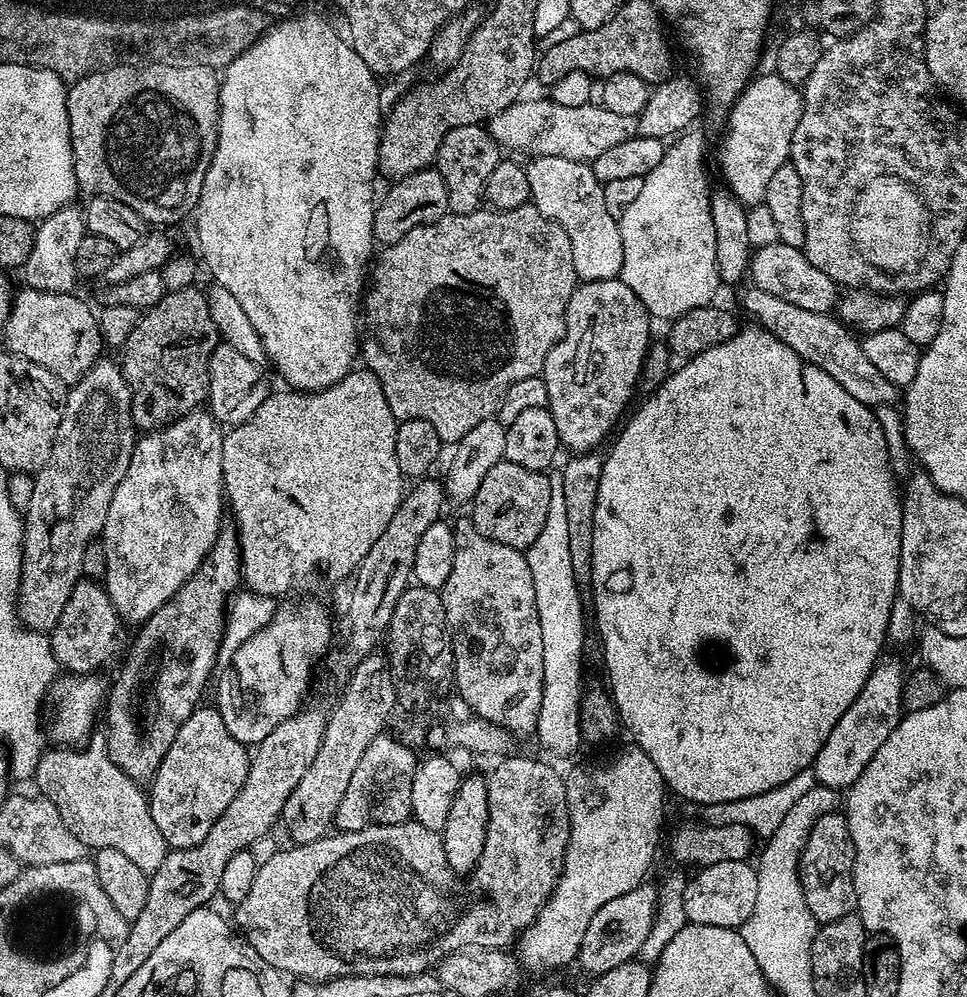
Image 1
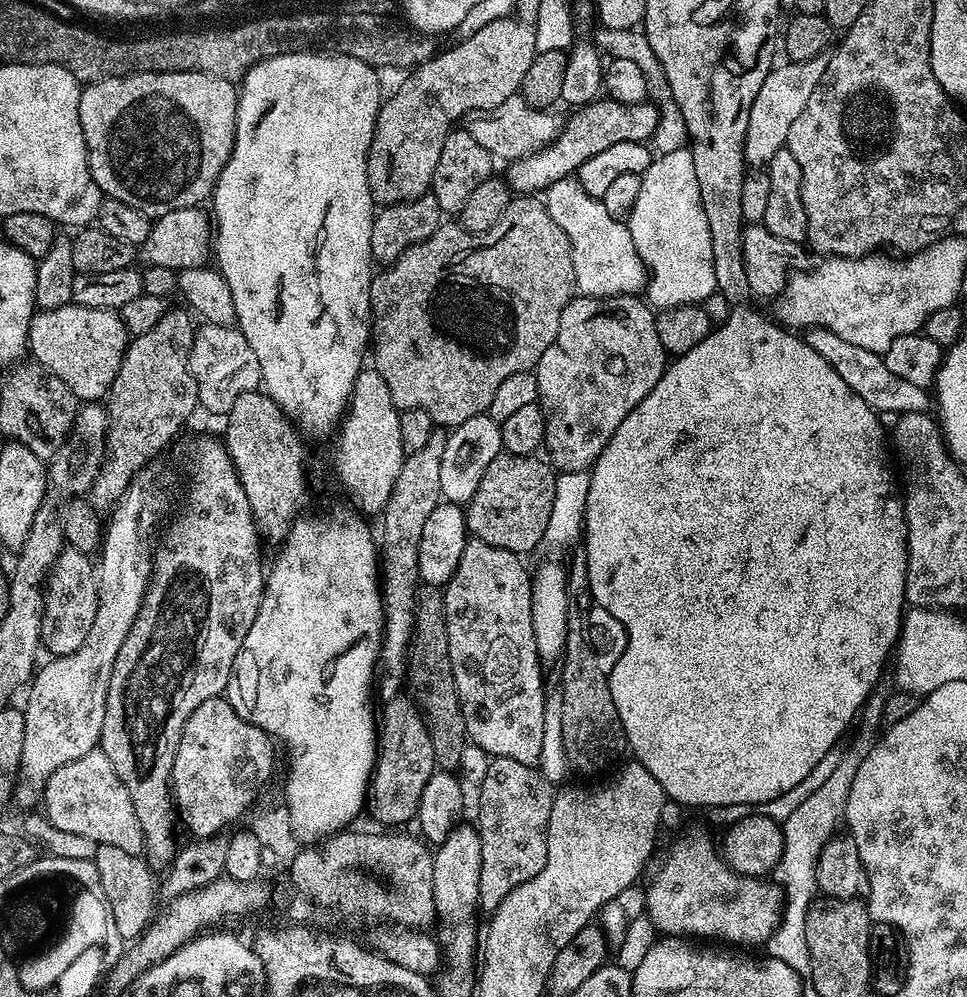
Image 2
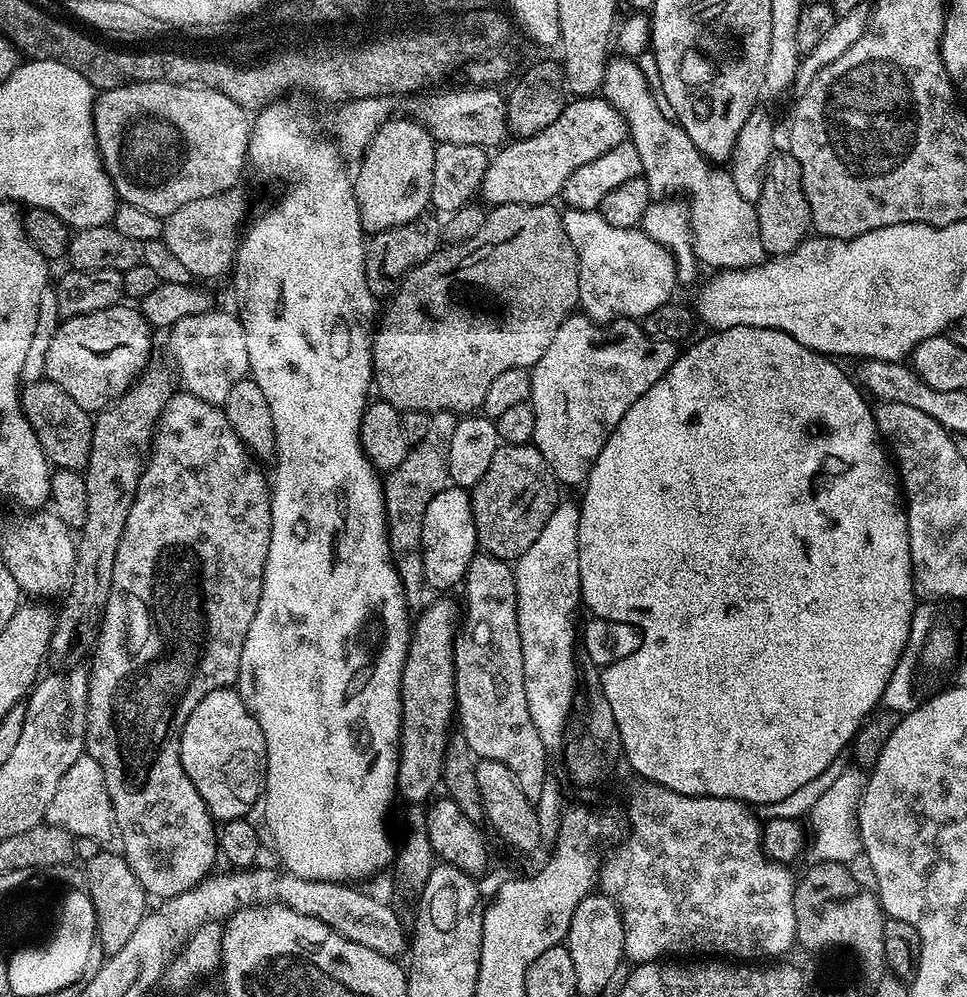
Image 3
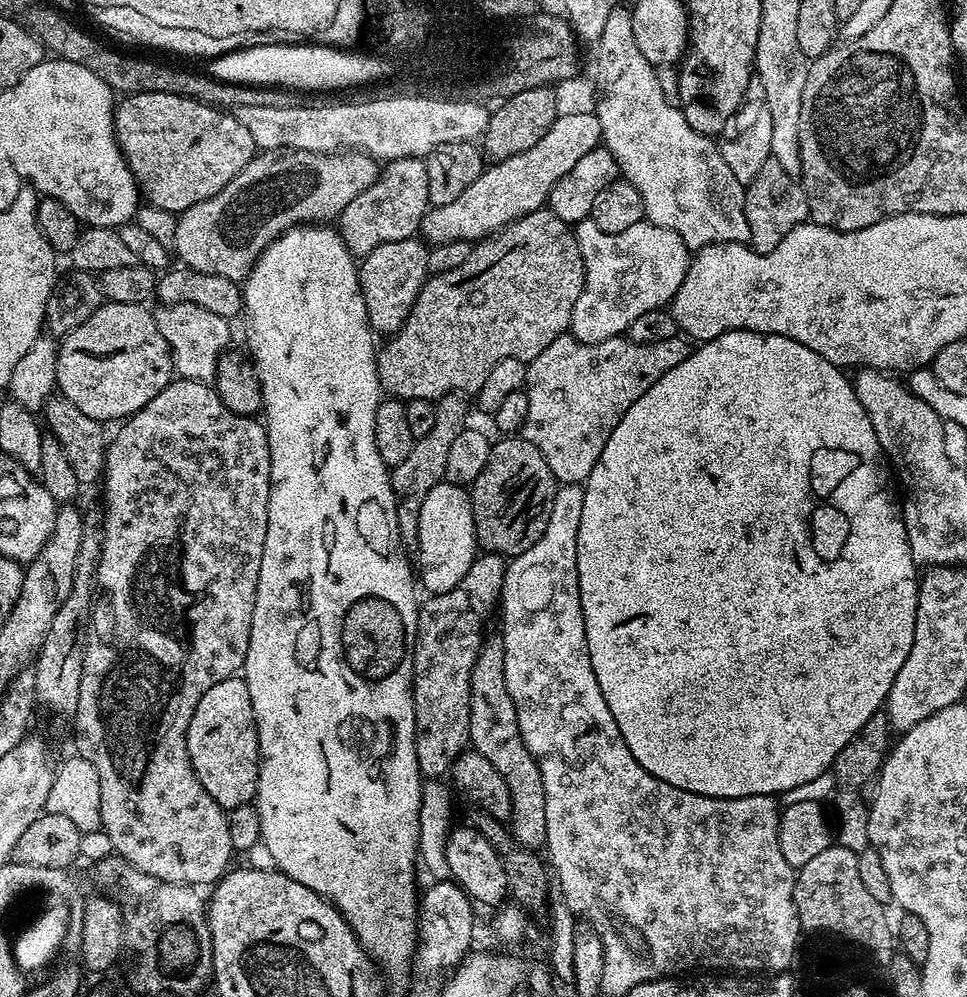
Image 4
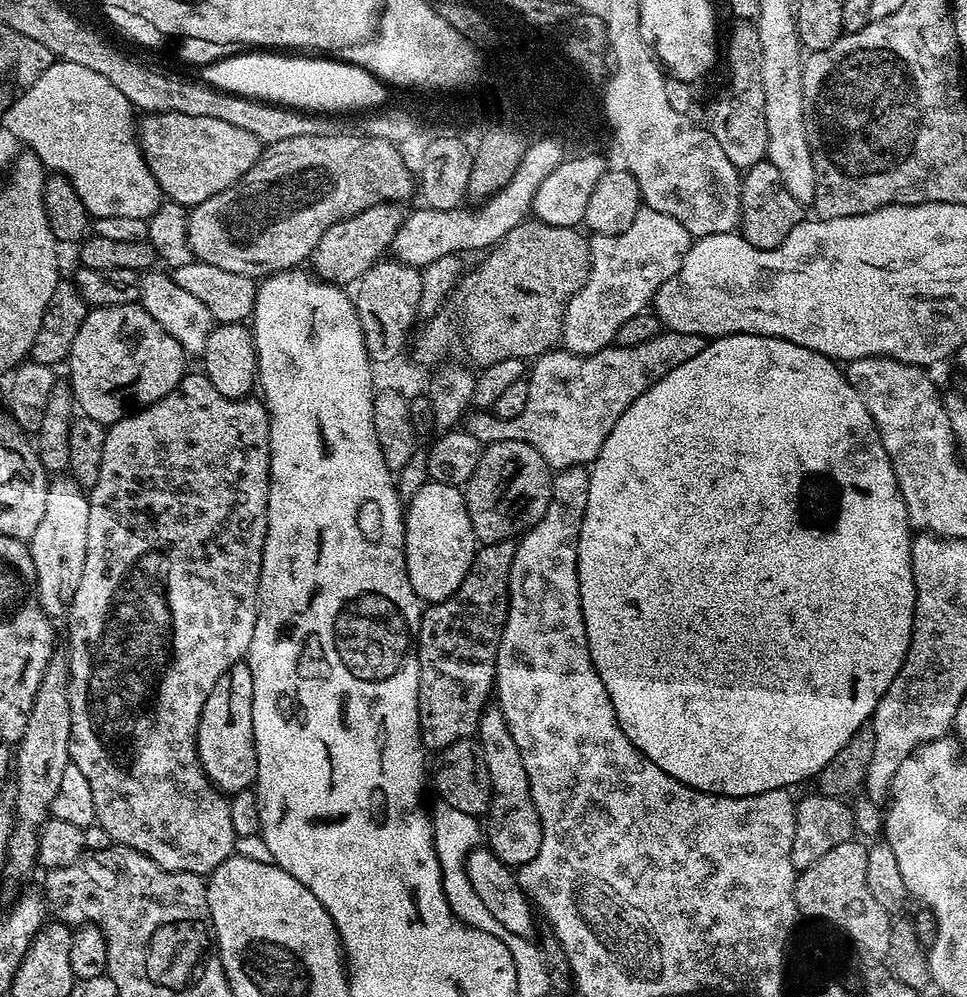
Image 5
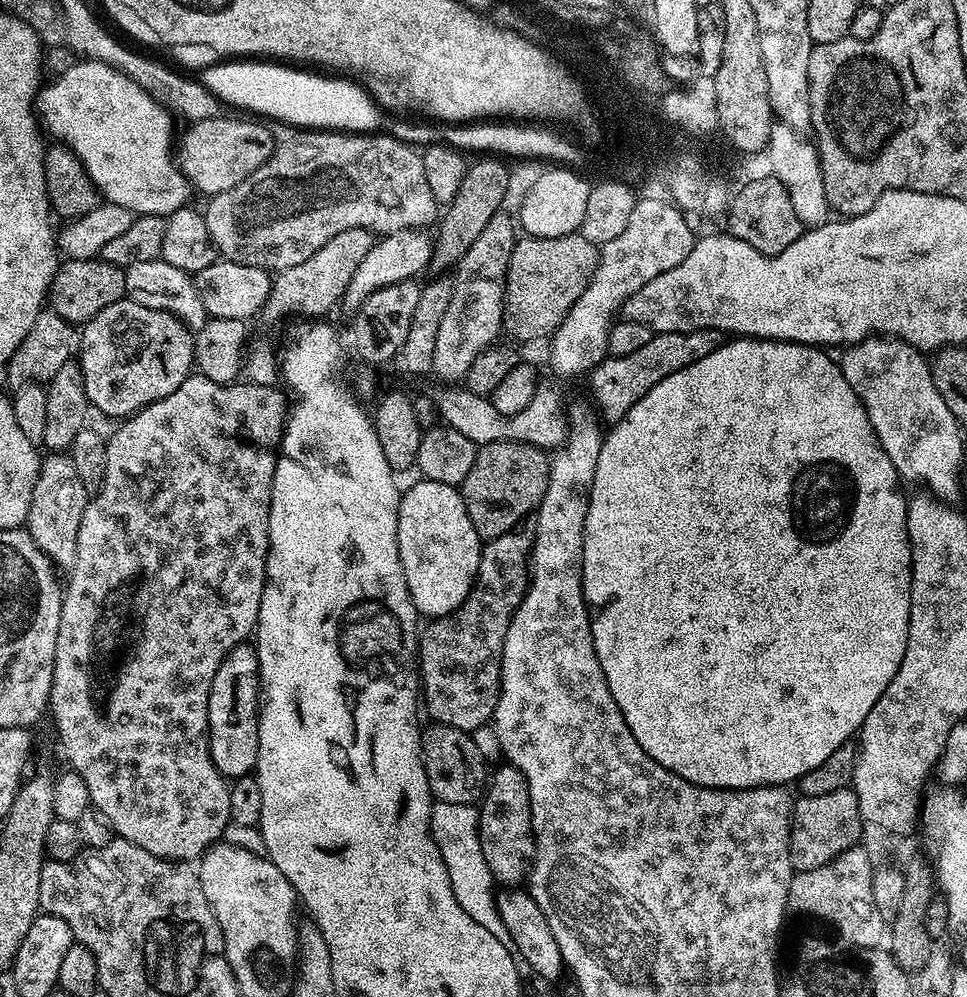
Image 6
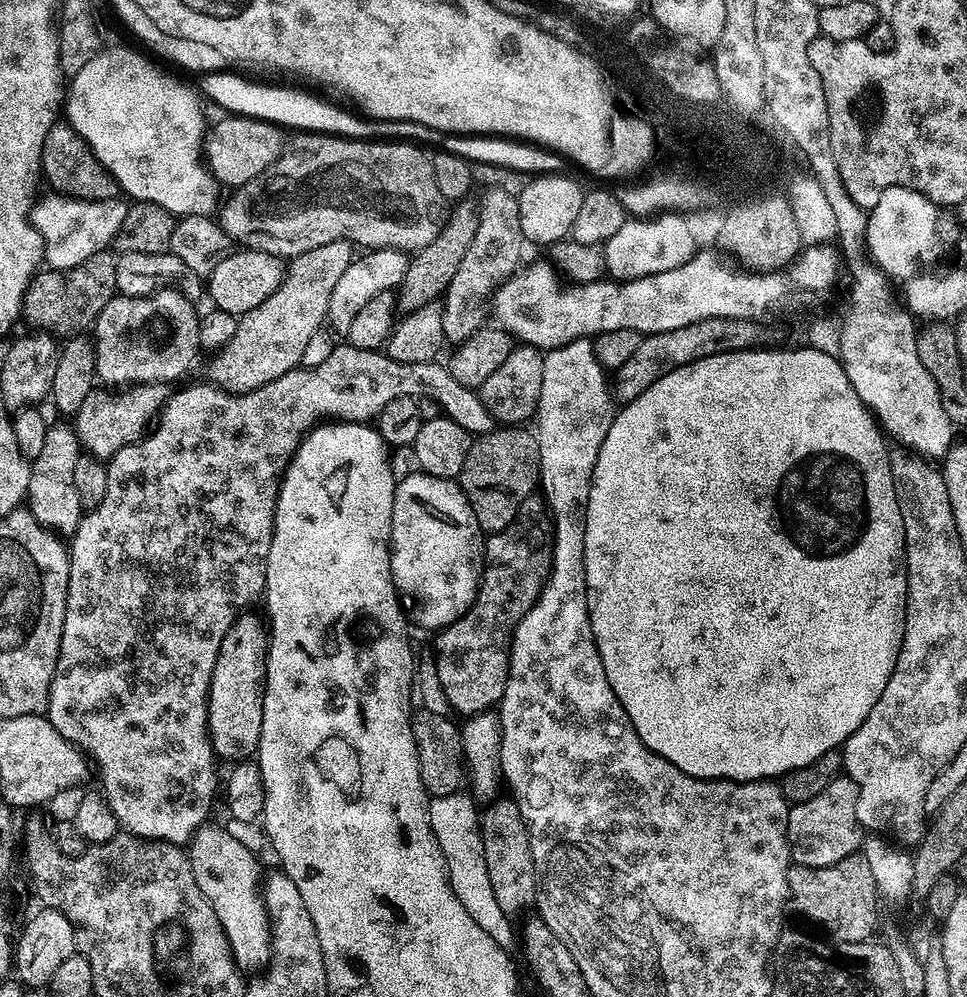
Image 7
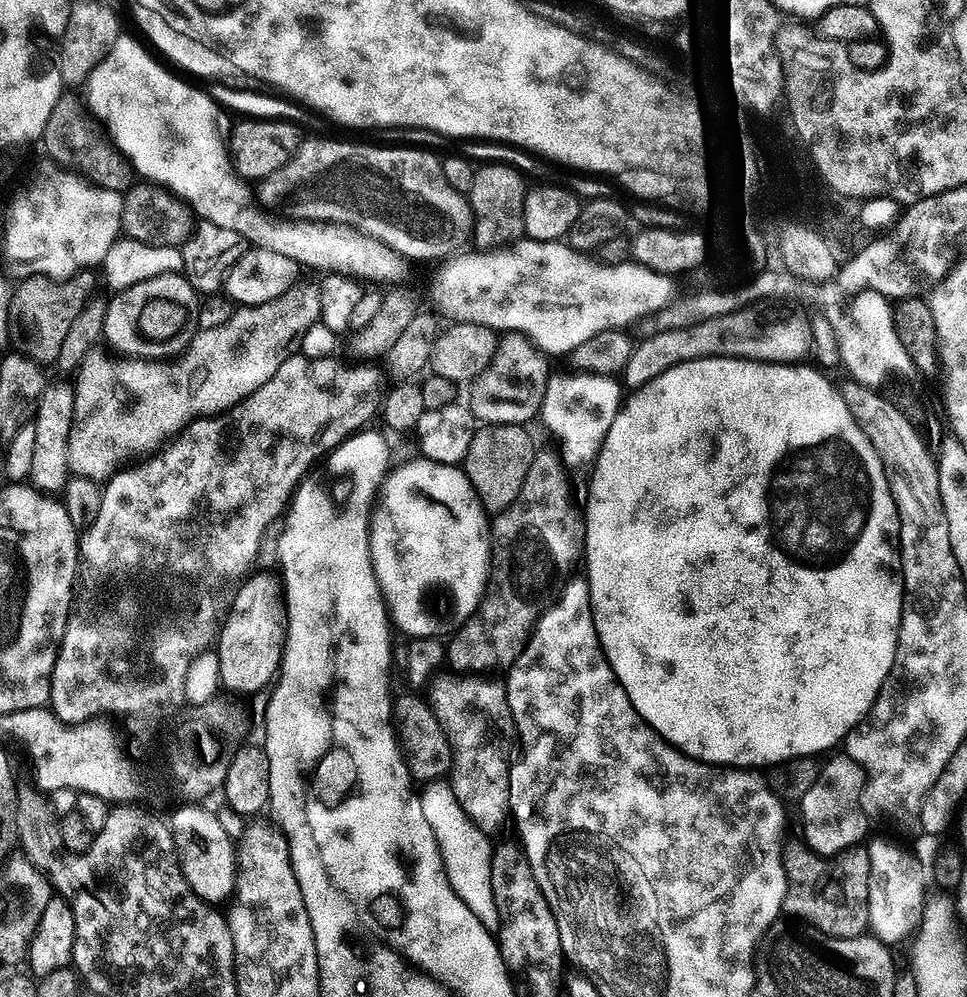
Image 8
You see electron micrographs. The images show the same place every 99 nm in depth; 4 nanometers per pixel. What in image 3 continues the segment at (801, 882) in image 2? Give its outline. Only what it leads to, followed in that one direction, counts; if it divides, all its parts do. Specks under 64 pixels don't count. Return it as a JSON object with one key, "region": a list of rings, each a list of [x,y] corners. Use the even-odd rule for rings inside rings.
{"region":[[[847,766],[835,783],[824,791],[822,798],[808,811],[806,820],[810,825],[810,843],[806,852],[807,855],[813,856],[811,858],[813,861],[835,860],[837,864],[847,865],[855,856],[861,855],[858,806],[860,796],[864,793],[865,779],[865,769],[859,766]]]}

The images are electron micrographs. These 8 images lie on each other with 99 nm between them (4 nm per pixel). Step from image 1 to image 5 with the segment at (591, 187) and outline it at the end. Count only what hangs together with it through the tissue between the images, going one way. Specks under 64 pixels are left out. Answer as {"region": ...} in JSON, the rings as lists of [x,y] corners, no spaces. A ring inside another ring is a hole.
{"region":[[[641,206],[634,222],[622,230],[622,234],[613,236],[593,235],[590,240],[592,265],[588,271],[586,282],[574,298],[570,298],[568,309],[564,315],[564,334],[562,344],[573,356],[589,356],[609,347],[618,334],[618,326],[626,322],[626,318],[634,318],[634,314],[645,311],[653,303],[657,290],[662,282],[675,274],[682,266],[682,258],[686,258],[688,248],[694,243],[686,226],[678,222],[678,218],[670,218],[670,214],[662,214],[658,210]]]}

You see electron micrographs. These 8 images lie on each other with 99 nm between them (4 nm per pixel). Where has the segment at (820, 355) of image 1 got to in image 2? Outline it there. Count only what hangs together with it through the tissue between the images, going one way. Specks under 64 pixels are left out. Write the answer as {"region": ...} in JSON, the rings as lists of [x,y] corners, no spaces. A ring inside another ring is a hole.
{"region":[[[814,326],[805,333],[804,337],[808,345],[817,350],[822,358],[838,371],[842,382],[849,386],[850,390],[854,390],[878,414],[904,415],[910,412],[925,412],[931,407],[932,402],[927,389],[913,386],[910,382],[899,378],[898,374],[893,374],[886,366],[881,353],[863,349],[862,346],[851,345],[844,338],[839,338],[838,334],[834,334],[829,328]]]}

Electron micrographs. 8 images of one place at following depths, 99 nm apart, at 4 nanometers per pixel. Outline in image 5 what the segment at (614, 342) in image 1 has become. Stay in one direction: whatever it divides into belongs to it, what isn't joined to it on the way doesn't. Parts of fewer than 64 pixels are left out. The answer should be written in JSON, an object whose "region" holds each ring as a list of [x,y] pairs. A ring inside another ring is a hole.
{"region":[[[664,330],[660,335],[650,338],[650,342],[642,342],[642,346],[630,346],[629,348],[609,346],[589,356],[573,356],[567,350],[546,351],[535,357],[533,364],[536,365],[533,368],[531,365],[527,373],[528,393],[522,414],[518,414],[518,418],[503,420],[491,410],[476,410],[467,417],[466,431],[474,438],[478,438],[484,446],[503,440],[526,442],[534,446],[538,454],[542,454],[544,461],[553,470],[591,465],[598,450],[602,450],[602,442],[606,442],[610,430],[614,430],[614,422],[622,418],[630,402],[646,394],[646,390],[650,390],[650,386],[654,386],[658,378],[670,374],[674,366],[682,366],[682,362],[694,358],[694,354],[702,354],[705,343],[705,337],[698,334],[682,334]]]}

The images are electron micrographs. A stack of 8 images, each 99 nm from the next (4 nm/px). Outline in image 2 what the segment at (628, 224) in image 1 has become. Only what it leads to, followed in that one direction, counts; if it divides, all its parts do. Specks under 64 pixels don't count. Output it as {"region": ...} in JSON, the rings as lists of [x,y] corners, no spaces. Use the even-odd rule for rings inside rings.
{"region":[[[684,147],[657,155],[641,175],[637,201],[626,217],[635,249],[648,270],[647,301],[658,310],[703,303],[717,293],[713,246],[702,208],[692,151]]]}

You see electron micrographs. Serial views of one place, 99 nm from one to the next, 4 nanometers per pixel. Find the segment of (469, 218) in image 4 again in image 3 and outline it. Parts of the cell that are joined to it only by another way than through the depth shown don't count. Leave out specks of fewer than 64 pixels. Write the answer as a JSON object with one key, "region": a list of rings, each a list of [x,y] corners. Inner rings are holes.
{"region":[[[603,95],[569,99],[562,114],[558,114],[558,118],[550,122],[546,130],[533,136],[513,139],[491,157],[484,181],[480,184],[479,195],[484,196],[483,203],[488,206],[547,204],[563,193],[566,178],[570,178],[578,166],[586,166],[586,162],[602,158],[606,150],[614,150],[614,146],[627,140],[628,127],[622,114],[614,110],[614,106]]]}

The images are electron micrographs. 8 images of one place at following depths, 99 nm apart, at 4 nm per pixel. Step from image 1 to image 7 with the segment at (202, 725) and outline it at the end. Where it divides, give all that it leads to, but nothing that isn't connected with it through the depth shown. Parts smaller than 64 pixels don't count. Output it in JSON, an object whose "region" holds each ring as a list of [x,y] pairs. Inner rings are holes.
{"region":[[[252,610],[241,614],[230,626],[226,638],[222,638],[208,687],[208,731],[212,737],[213,753],[221,761],[239,762],[257,755],[262,730],[269,645],[269,629],[265,621],[260,621]]]}

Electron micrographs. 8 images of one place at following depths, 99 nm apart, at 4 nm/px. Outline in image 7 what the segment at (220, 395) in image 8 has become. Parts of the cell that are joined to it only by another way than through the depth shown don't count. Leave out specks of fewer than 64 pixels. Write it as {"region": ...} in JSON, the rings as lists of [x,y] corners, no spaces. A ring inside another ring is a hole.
{"region":[[[335,240],[291,257],[278,290],[262,306],[254,306],[254,310],[239,317],[234,334],[213,355],[211,383],[225,392],[243,394],[282,378],[291,368],[301,367],[300,359],[307,354],[316,331],[325,327],[330,294],[346,266],[352,264],[352,251],[351,240]],[[133,384],[123,390],[104,391],[108,392],[93,390],[74,415],[74,427],[81,449],[101,462],[111,460],[112,455],[122,450],[122,446],[144,439],[170,397],[169,389],[163,384]]]}

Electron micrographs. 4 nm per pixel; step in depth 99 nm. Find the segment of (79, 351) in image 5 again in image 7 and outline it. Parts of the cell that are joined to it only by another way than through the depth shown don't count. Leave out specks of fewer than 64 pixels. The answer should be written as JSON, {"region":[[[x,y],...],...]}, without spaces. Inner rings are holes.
{"region":[[[160,291],[149,296],[113,296],[102,310],[94,325],[94,343],[96,347],[96,373],[108,386],[131,386],[133,384],[163,384],[184,376],[192,368],[196,355],[202,352],[200,334],[194,334],[194,326],[200,326],[198,310],[190,310],[186,322],[172,318],[160,318]]]}

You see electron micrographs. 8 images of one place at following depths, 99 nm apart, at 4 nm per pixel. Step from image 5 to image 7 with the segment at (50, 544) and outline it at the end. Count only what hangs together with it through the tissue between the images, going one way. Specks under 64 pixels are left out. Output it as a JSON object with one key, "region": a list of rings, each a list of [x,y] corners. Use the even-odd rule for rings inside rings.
{"region":[[[53,423],[46,430],[42,454],[30,461],[26,507],[40,524],[64,538],[71,538],[80,525],[82,509],[78,502],[78,490],[74,490],[74,466],[78,466],[81,459],[82,449],[75,427]]]}

